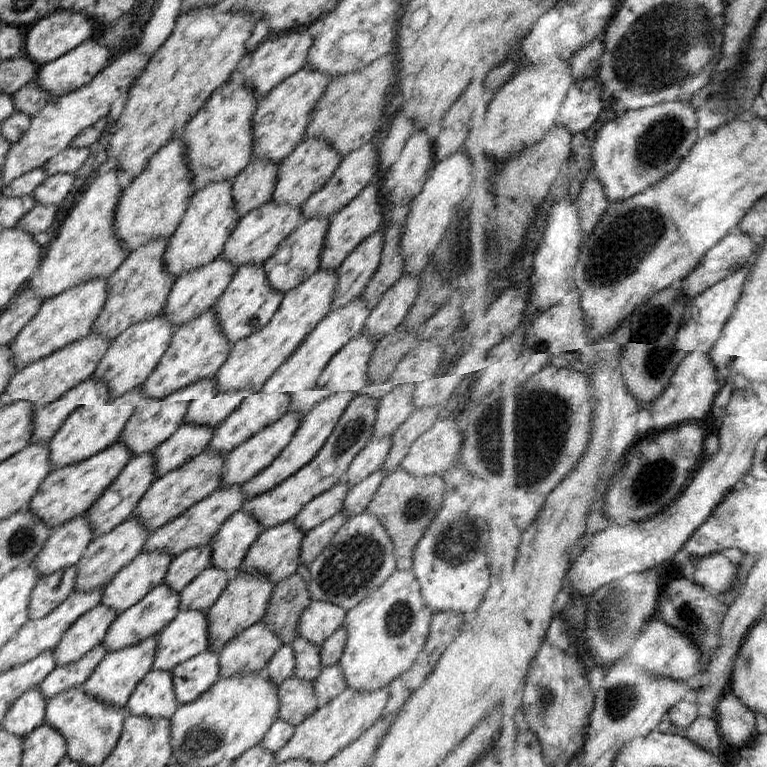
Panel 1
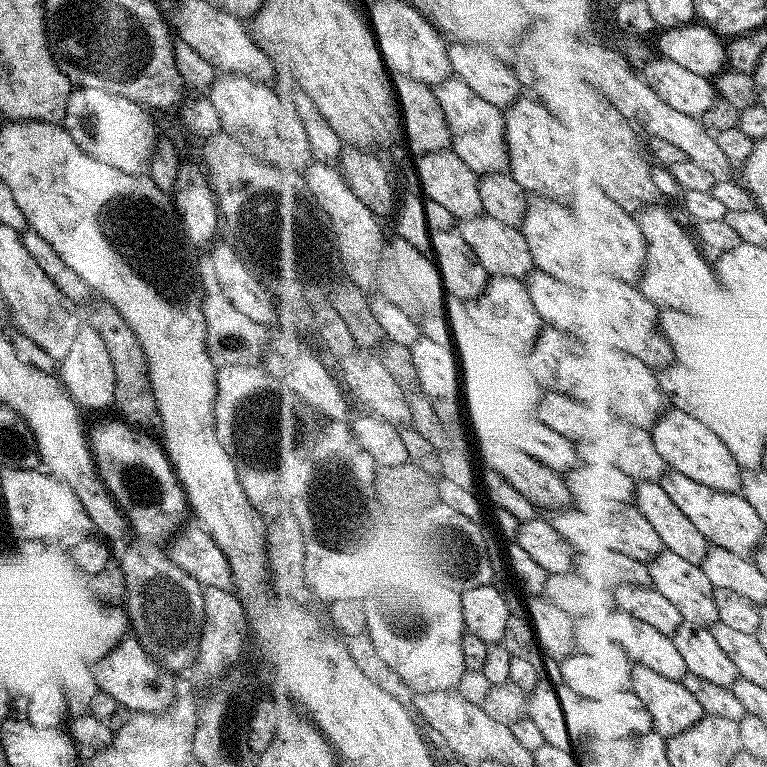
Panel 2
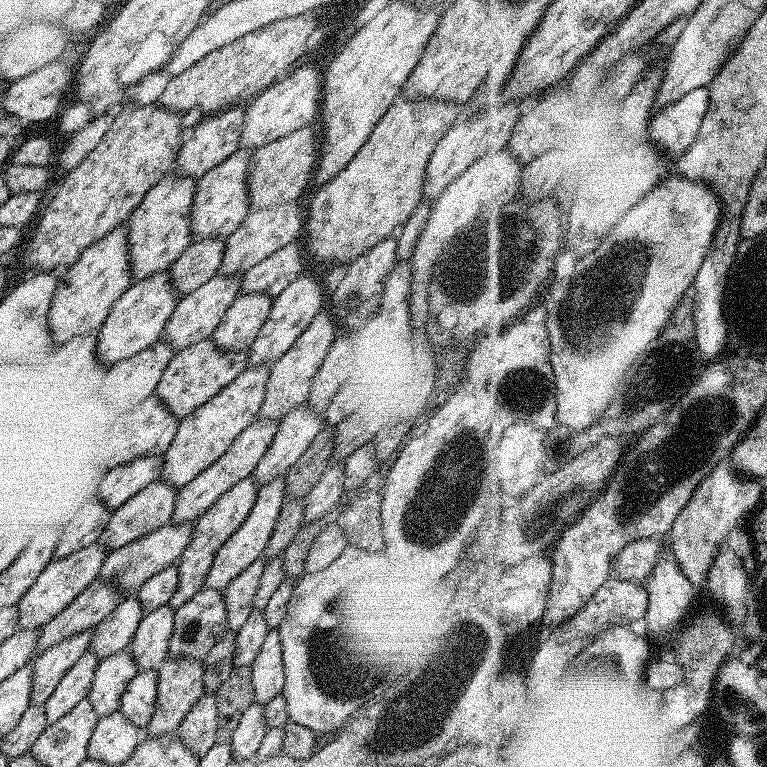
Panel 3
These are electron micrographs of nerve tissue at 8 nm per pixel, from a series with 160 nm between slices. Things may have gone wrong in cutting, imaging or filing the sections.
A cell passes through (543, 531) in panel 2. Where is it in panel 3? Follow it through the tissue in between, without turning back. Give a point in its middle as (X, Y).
(157, 593)

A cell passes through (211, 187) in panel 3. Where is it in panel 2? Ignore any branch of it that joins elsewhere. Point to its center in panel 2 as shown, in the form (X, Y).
(478, 131)

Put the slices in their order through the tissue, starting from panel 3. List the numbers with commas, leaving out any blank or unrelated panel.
3, 2, 1

